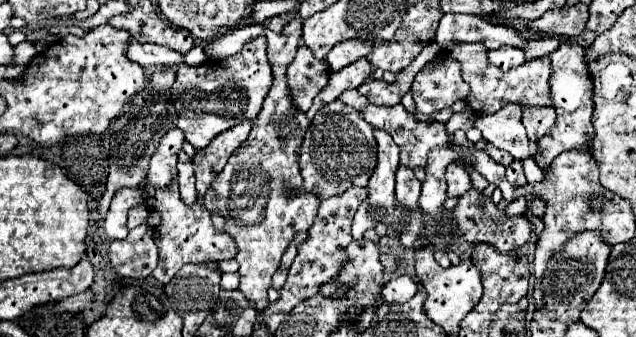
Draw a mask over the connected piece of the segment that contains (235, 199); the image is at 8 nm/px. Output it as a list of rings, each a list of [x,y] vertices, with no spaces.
[[[302,18],[290,20],[282,32],[272,32],[262,24],[240,26],[216,38],[214,42],[204,44],[204,50],[210,58],[232,56],[238,54],[250,38],[260,34],[266,34],[268,40],[267,57],[273,74],[272,88],[264,100],[262,112],[252,124],[248,140],[230,156],[224,170],[216,176],[204,194],[204,206],[212,214],[228,218],[224,228],[240,248],[236,254],[240,264],[238,290],[248,300],[252,300],[256,310],[262,314],[270,304],[266,292],[272,286],[272,274],[278,270],[282,254],[298,230],[308,230],[312,226],[320,200],[312,192],[300,192],[302,176],[298,168],[298,156],[304,132],[310,122],[304,112],[294,108],[286,86],[286,66],[296,56],[298,40],[302,36]]]

